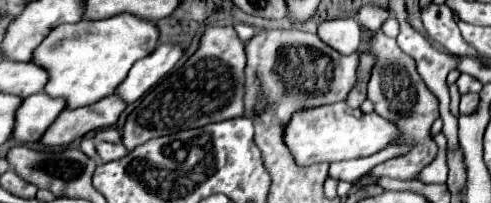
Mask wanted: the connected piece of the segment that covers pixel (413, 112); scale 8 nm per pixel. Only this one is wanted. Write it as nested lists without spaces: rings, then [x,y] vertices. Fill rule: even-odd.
[[[377,32],[373,38],[373,44],[371,44],[371,50],[377,54],[377,64],[371,72],[367,98],[373,102],[375,112],[379,112],[379,116],[383,116],[385,120],[391,120],[393,124],[397,124],[399,132],[403,132],[403,136],[399,136],[399,140],[395,144],[399,144],[399,146],[411,144],[411,150],[403,156],[397,156],[393,160],[387,160],[387,162],[375,166],[365,176],[377,178],[377,180],[385,178],[385,176],[413,180],[419,176],[419,172],[425,166],[429,166],[435,160],[437,150],[439,150],[435,140],[429,136],[431,124],[439,118],[439,100],[427,88],[423,78],[419,76],[419,72],[415,68],[415,60],[411,56],[407,56],[405,52],[401,52],[401,48],[397,46],[397,42],[393,38]]]

